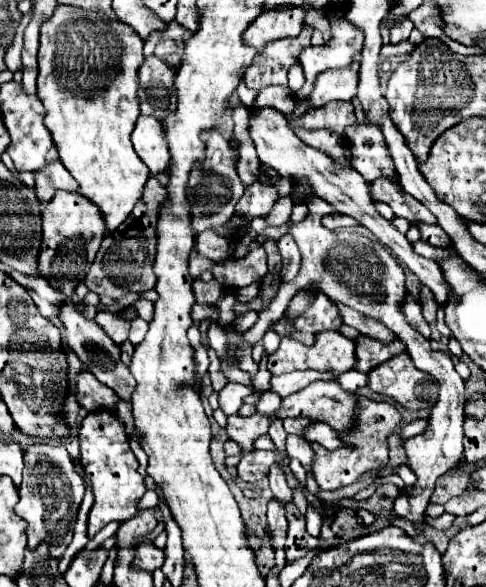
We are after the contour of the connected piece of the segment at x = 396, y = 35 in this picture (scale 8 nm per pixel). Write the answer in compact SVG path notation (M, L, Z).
M404 17L402 21L398 21L392 29L390 29L390 41L392 43L398 43L398 41L404 41L410 37L410 31L414 29L412 21L408 17Z

